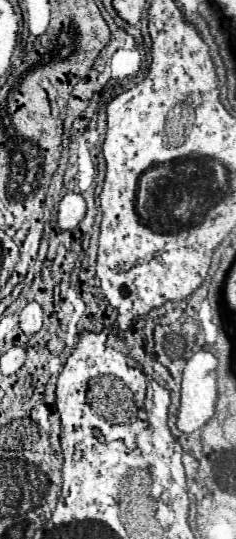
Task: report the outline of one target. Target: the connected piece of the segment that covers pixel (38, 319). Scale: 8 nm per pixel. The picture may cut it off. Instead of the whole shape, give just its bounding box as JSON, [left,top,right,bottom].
[19,302,43,336]

